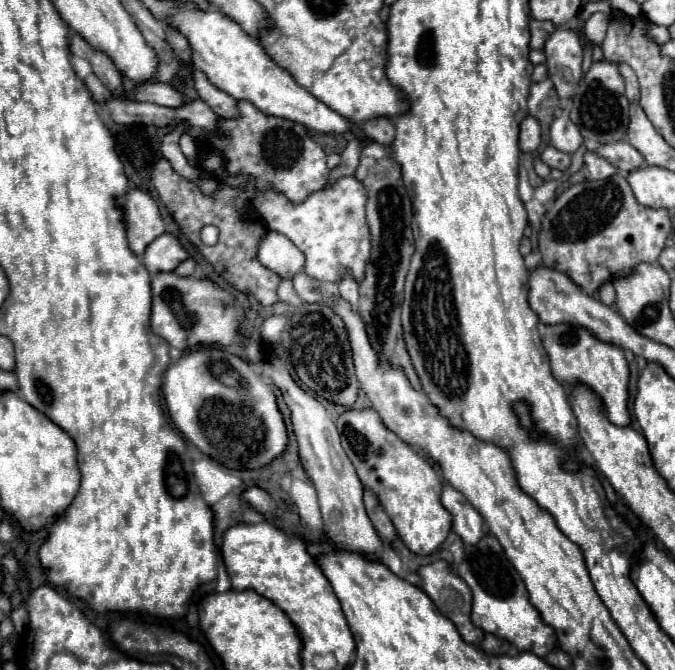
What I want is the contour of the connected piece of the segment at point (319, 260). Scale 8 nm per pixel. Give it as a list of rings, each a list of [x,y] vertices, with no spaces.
[[[344,177],[320,191],[314,191],[300,205],[292,205],[284,195],[272,189],[260,193],[252,203],[264,217],[270,231],[280,231],[304,253],[304,271],[310,277],[320,283],[338,283],[346,273],[350,273],[354,281],[360,283],[372,251],[372,239],[366,221],[366,201],[368,191],[364,191],[364,185],[356,177]]]

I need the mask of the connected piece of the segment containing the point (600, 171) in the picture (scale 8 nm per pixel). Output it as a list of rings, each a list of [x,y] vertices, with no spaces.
[[[590,151],[584,155],[584,167],[588,171],[588,179],[592,179],[592,181],[608,179],[616,173],[614,165],[610,165],[606,159],[602,159],[602,157],[598,157],[596,153],[590,153]]]

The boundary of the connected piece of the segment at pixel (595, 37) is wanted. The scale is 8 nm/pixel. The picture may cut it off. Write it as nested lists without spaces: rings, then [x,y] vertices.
[[[594,13],[586,23],[584,23],[584,35],[594,43],[600,45],[608,27],[608,15],[606,13]]]

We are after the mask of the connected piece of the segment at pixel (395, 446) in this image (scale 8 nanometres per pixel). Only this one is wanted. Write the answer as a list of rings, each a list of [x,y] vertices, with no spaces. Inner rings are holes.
[[[346,409],[338,415],[336,425],[342,447],[354,463],[358,479],[376,495],[376,499],[380,499],[400,541],[416,555],[434,553],[444,543],[452,527],[452,517],[440,503],[442,483],[438,481],[436,471],[390,429],[386,447],[386,425],[374,409]]]

